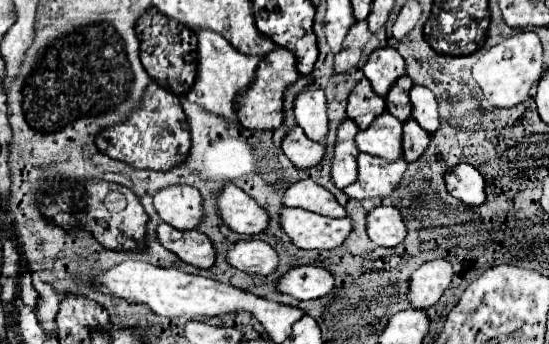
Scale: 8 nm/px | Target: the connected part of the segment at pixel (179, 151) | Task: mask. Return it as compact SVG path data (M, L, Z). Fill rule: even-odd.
M151 81L143 93L141 105L135 107L135 111L119 121L117 125L103 129L95 137L95 145L101 153L109 155L111 159L123 161L137 169L155 169L155 171L167 171L175 163L187 159L191 137L189 127L185 121L185 113L181 109L179 97L167 89L163 89L159 83Z

